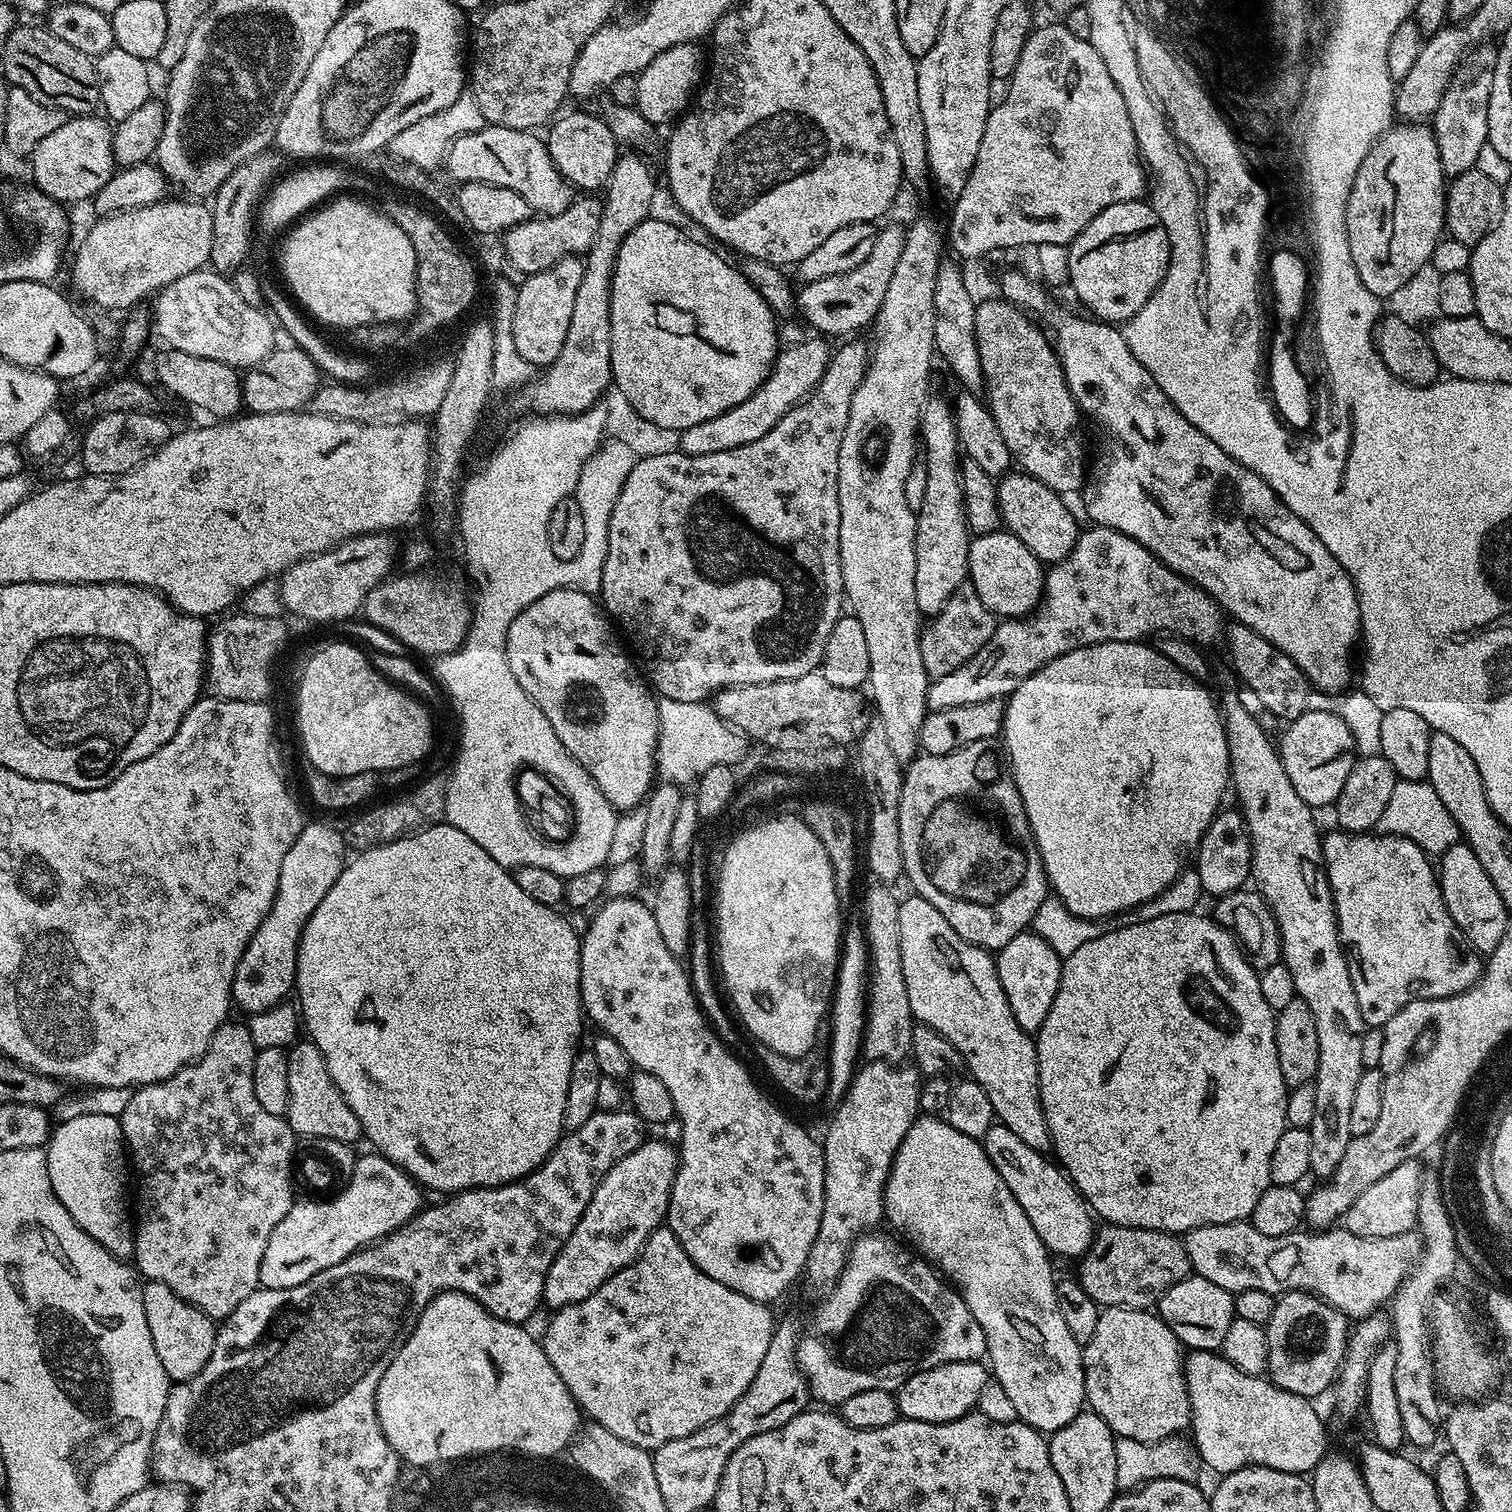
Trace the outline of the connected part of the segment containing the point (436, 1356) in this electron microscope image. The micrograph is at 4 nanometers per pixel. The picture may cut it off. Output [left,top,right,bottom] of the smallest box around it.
[376,1292,582,1465]

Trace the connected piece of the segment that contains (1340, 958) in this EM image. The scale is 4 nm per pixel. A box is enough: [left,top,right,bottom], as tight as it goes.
[1218,693,1366,1178]

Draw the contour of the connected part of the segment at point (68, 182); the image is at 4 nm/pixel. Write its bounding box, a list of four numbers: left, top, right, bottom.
[32,114,118,201]

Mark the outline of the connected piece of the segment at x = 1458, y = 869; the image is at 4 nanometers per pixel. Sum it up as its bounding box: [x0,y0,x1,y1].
[1438,842,1510,954]

